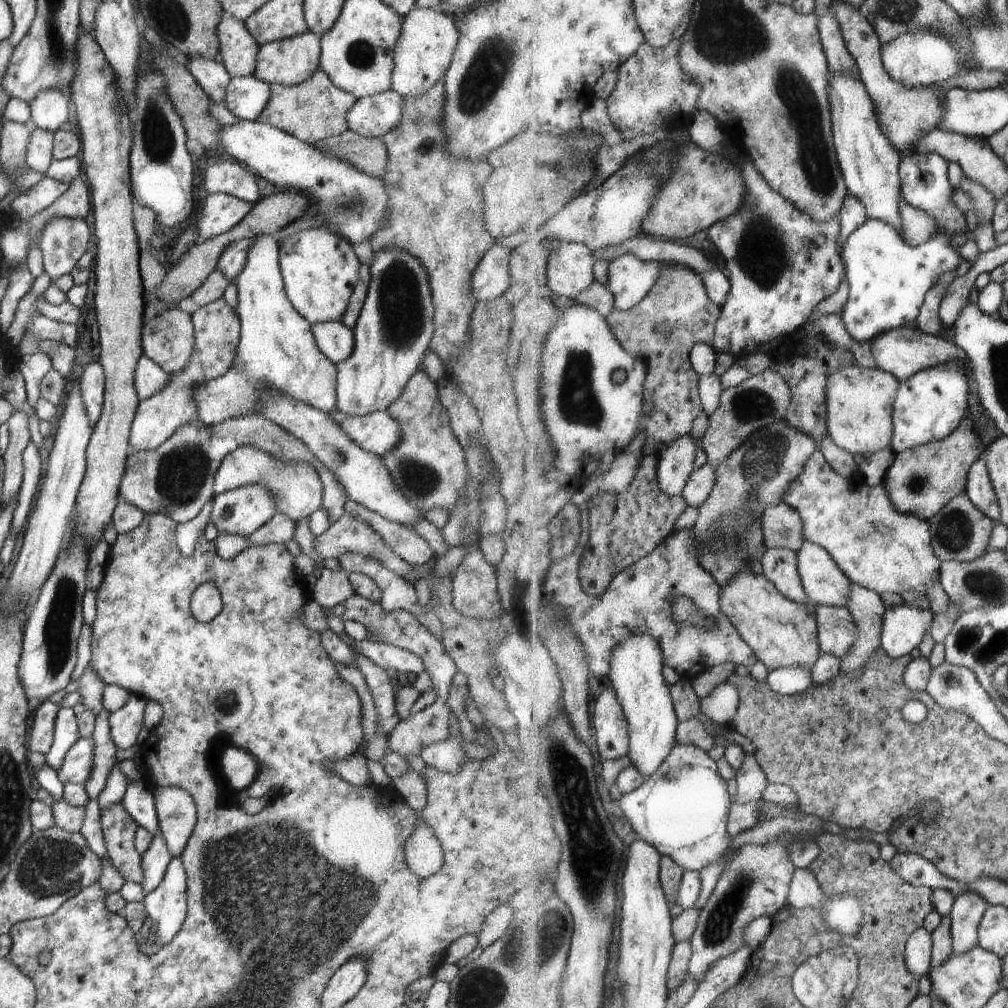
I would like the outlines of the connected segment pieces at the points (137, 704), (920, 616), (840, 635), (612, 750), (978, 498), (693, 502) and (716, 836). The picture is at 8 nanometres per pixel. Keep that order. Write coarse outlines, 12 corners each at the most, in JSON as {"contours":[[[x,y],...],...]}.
{"contours":[[[130,692],[128,704],[110,714],[110,736],[132,749],[148,700]],[[905,602],[886,613],[883,648],[909,654],[932,634],[933,609]],[[817,605],[822,650],[843,663],[860,638],[850,607]],[[613,683],[593,717],[601,758],[630,756],[630,721]],[[986,456],[970,471],[967,493],[994,521],[1003,517]],[[703,460],[683,492],[689,506],[706,504],[717,469]],[[678,743],[618,804],[686,871],[734,848],[718,761]]]}

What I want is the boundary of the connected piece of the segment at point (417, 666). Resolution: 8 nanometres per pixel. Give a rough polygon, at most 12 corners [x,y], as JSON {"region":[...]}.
{"region":[[353,641],[352,652],[386,672],[420,674],[425,658],[382,641]]}

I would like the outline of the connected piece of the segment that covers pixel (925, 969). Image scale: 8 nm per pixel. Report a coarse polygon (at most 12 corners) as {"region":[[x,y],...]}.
{"region":[[922,928],[910,937],[906,960],[914,976],[930,976],[933,933]]}

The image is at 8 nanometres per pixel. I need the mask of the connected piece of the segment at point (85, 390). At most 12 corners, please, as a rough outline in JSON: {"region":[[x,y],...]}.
{"region":[[100,360],[86,365],[80,394],[90,426],[101,415],[105,386]]}

